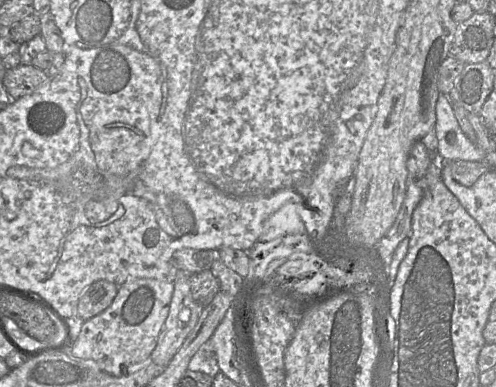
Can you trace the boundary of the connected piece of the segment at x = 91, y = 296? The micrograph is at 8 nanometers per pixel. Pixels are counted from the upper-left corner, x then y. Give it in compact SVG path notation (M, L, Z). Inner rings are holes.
M99 280L89 285L81 294L76 315L88 320L104 311L118 292L118 286L107 280Z

